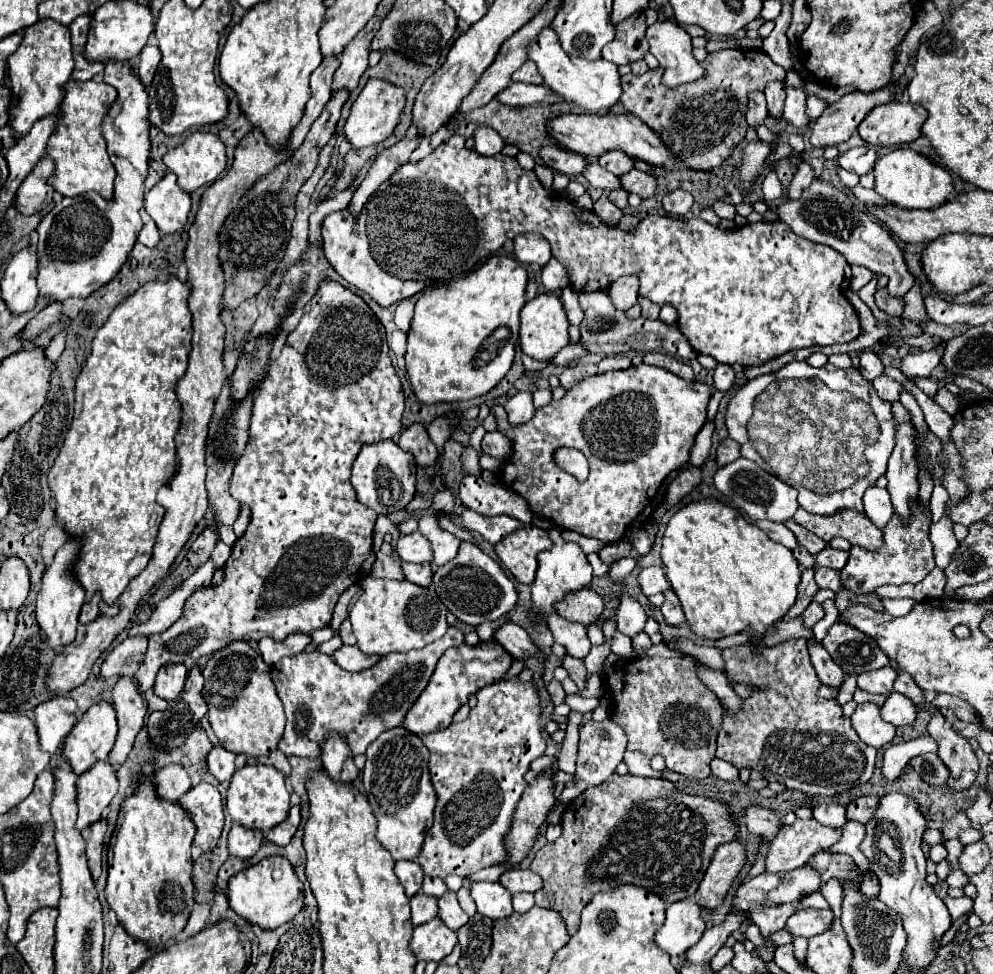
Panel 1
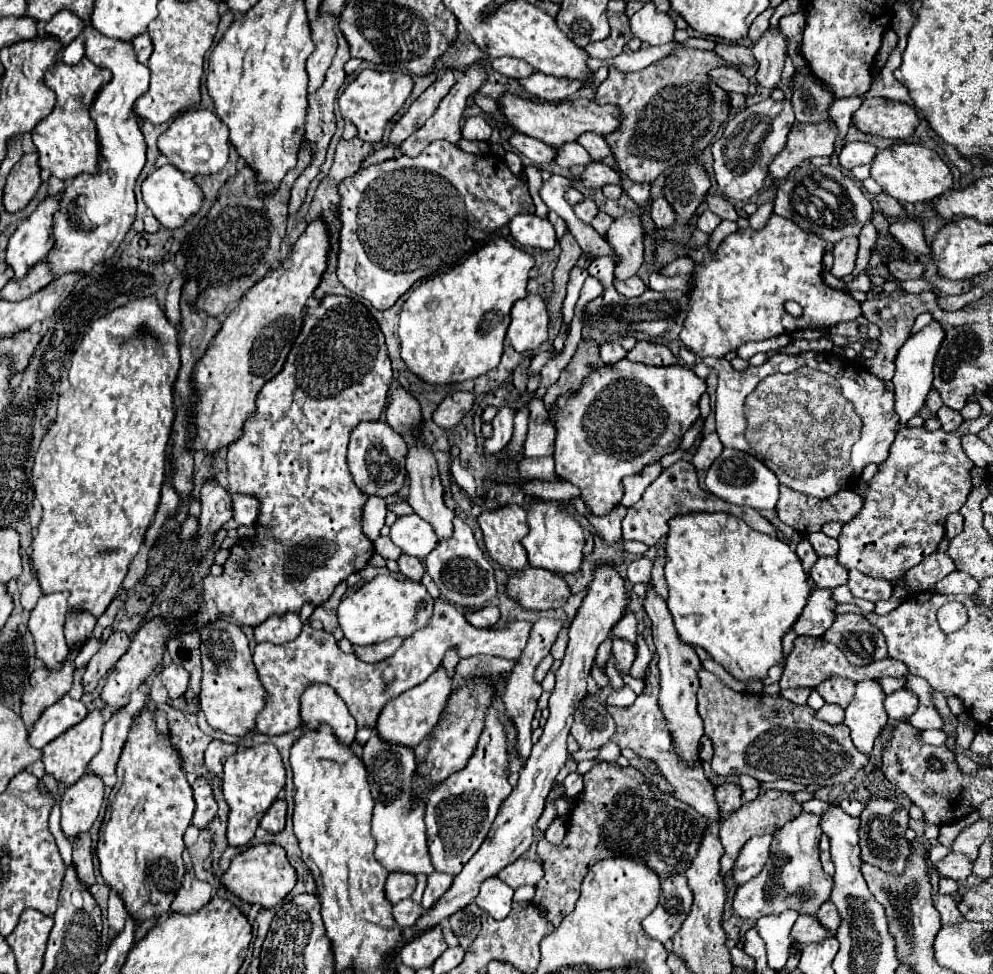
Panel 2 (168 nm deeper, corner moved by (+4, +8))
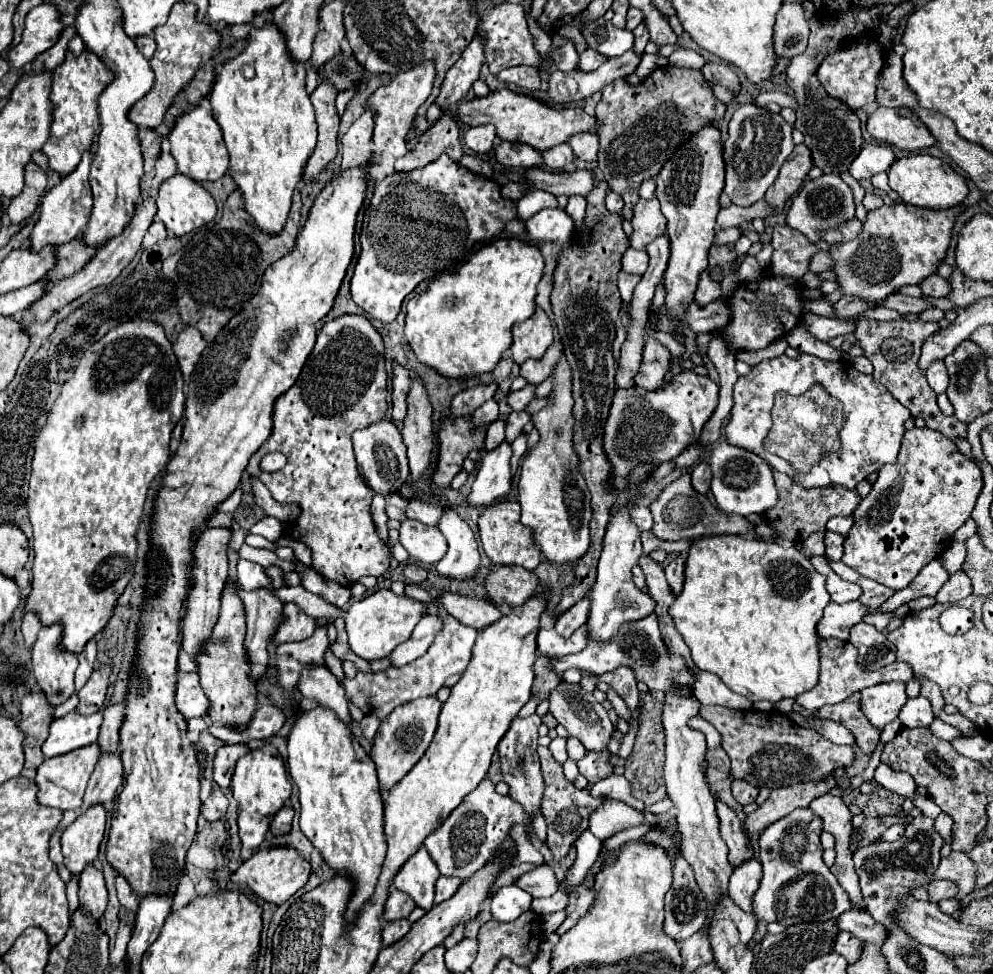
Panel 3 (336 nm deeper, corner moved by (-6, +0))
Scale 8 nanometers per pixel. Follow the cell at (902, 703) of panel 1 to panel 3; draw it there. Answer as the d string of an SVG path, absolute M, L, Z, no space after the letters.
M915 697L915 699L907 699L907 703L903 705L899 719L903 723L903 727L929 727L935 719L933 711L931 711L931 703L925 697Z

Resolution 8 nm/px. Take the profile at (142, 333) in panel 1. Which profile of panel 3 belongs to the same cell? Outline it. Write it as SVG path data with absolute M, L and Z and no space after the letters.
M125 321L125 323L117 325L115 329L111 329L95 345L91 345L91 349L87 349L87 353L83 353L73 377L65 381L61 395L57 397L55 405L51 407L47 425L43 427L43 431L35 439L35 453L33 453L33 465L31 465L33 471L31 471L29 497L27 497L27 509L29 509L33 533L35 533L35 543L33 543L35 559L33 559L33 569L31 569L33 571L33 581L31 581L33 591L29 593L25 609L37 611L43 625L53 625L53 623L61 621L63 623L61 645L71 653L81 653L85 643L91 637L95 637L107 625L107 621L111 619L113 609L117 605L117 599L121 597L129 579L133 577L133 569L135 569L135 563L137 563L137 539L135 539L135 535L137 535L139 525L141 525L141 515L143 515L143 507L145 507L145 501L147 501L149 485L159 475L163 475L165 469L167 469L171 431L177 423L177 417L183 415L183 405L185 405L183 385L185 385L185 379L183 379L183 373L177 365L173 345L165 335L165 329L155 321Z

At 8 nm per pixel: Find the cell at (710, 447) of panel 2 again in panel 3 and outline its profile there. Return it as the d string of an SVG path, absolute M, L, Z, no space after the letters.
M699 463L693 469L691 475L693 475L693 487L699 493L707 493L709 491L709 485L711 485L711 467L709 467L709 463Z

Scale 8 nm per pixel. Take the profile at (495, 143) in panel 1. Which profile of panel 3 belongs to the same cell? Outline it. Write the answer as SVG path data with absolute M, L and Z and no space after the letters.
M493 125L471 127L463 137L465 147L469 147L475 153L489 153L493 149L493 141L495 141L495 127Z

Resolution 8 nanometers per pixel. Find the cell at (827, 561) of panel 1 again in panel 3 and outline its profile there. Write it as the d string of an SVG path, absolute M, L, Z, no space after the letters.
M825 533L825 557L831 561L839 561L843 557L843 537L839 533Z

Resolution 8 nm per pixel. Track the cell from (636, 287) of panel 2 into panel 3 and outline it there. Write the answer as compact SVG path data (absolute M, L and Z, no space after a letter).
M619 273L619 293L621 293L621 299L625 303L631 301L631 293L635 289L635 285L639 283L639 275L625 275L625 273Z

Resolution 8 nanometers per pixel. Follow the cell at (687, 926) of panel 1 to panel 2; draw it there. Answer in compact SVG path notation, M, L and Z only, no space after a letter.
M683 873L663 877L659 905L643 919L643 929L649 937L665 943L671 939L685 921L693 903L693 893Z

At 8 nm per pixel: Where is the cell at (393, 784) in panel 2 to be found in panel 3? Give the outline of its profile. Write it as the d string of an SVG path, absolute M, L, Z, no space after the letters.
M421 845L419 851L403 863L403 867L393 879L393 885L399 891L411 895L419 907L429 911L433 907L433 891L439 875L441 873L439 869L435 869L435 861L431 861L431 855L427 855L425 845Z

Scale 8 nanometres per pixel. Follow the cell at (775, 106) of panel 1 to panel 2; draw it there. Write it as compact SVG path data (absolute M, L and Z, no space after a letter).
M767 27L767 31L753 45L753 55L759 63L757 81L761 87L769 91L777 87L785 65L785 53L787 53L787 37L783 35L783 31Z

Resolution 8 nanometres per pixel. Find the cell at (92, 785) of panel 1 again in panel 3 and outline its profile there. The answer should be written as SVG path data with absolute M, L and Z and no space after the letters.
M93 805L81 813L61 835L65 865L71 873L81 873L85 865L93 863L99 853L99 843L105 833L107 811L103 805Z

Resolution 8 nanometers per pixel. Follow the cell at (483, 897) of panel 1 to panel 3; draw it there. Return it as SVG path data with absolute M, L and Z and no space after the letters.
M507 885L501 887L493 897L491 897L491 915L497 921L509 923L515 921L521 913L525 913L529 909L531 903L531 895L523 889L519 889L517 885Z

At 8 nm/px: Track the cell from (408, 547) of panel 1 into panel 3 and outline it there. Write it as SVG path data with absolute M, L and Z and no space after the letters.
M407 519L401 523L399 533L401 533L401 545L415 561L437 563L447 551L447 541L437 527L429 527L419 521Z

